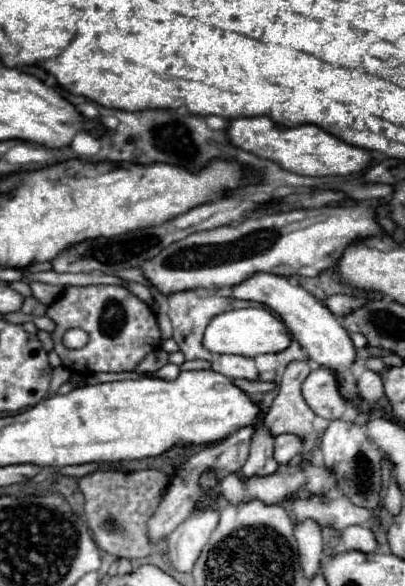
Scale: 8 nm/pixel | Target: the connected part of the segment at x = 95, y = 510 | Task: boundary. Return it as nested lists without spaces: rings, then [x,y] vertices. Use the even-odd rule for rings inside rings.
[[[96,471],[80,479],[80,491],[84,493],[86,521],[92,531],[96,545],[124,559],[138,559],[152,553],[166,551],[166,541],[150,545],[146,537],[146,521],[162,499],[162,491],[170,483],[170,477],[162,471],[136,471],[136,473],[114,473]]]

